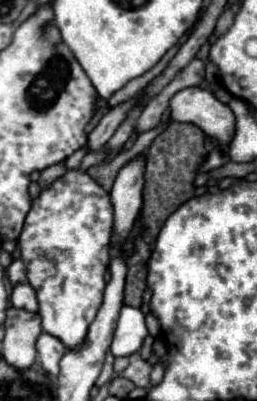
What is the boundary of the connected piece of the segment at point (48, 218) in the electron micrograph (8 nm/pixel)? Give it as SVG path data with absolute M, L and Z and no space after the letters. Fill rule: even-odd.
M78 169L66 171L64 177L54 181L50 189L44 189L38 199L34 199L32 209L26 217L22 235L18 237L20 259L28 271L28 283L34 287L38 297L38 315L42 317L42 329L48 335L60 339L68 349L78 349L86 341L90 323L102 303L102 293L106 287L104 273L110 263L110 237L112 237L114 209L110 205L110 195L88 175Z

